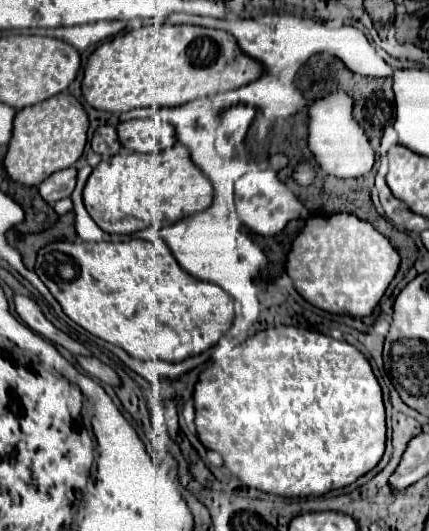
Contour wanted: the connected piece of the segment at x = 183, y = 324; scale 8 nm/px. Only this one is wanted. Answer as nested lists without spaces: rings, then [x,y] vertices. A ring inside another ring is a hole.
[[[133,238],[133,240],[127,240],[127,242],[65,242],[65,240],[57,240],[57,242],[51,242],[47,244],[45,248],[39,250],[37,254],[37,264],[35,264],[35,274],[45,282],[45,286],[51,290],[51,294],[57,298],[57,302],[63,306],[63,312],[73,320],[77,322],[79,326],[83,326],[87,332],[115,344],[115,346],[121,346],[123,350],[127,350],[131,356],[137,356],[141,360],[151,360],[151,358],[161,358],[161,360],[169,360],[169,362],[181,362],[189,356],[195,356],[195,354],[201,354],[205,352],[207,348],[215,346],[219,342],[219,338],[223,338],[227,334],[227,330],[231,328],[233,324],[233,318],[235,318],[235,312],[233,312],[233,300],[227,292],[223,292],[223,288],[215,286],[215,284],[209,284],[209,282],[201,282],[197,278],[193,278],[191,274],[187,274],[179,262],[173,258],[171,250],[167,248],[167,244],[153,244],[149,240],[141,240],[141,238]]]

